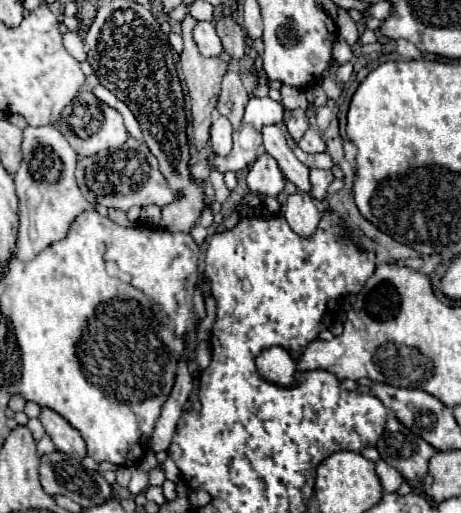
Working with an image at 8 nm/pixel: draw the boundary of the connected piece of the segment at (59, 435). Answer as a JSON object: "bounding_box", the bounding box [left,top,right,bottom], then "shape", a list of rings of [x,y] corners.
{"bounding_box":[39,409,87,459],"shape":[[[41,409],[39,421],[43,423],[43,427],[45,427],[47,435],[51,437],[51,441],[55,443],[57,451],[67,453],[67,455],[77,457],[77,459],[87,457],[87,447],[85,447],[83,437],[63,417],[59,417],[51,409]]]}

